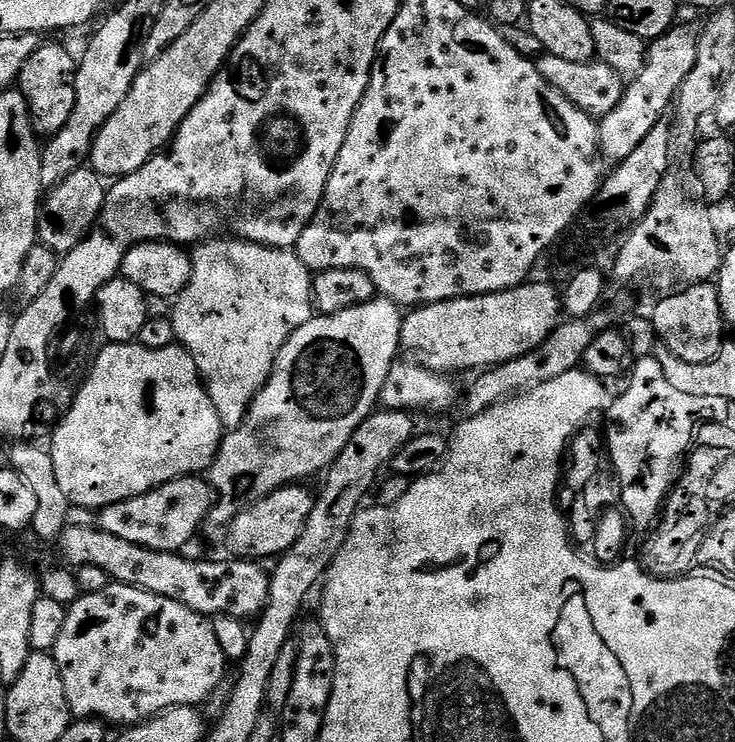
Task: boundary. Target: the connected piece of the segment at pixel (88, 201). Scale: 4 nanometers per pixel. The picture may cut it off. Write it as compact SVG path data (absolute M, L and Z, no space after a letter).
M85 166L74 170L58 187L51 189L43 197L38 225L39 243L45 244L50 250L63 254L74 250L85 240L96 225L96 219L104 205L106 184L102 177Z

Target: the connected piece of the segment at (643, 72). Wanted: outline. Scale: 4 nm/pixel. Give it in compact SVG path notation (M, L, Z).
M673 26L665 36L651 41L647 45L644 66L640 69L636 80L624 89L624 97L610 110L610 114L599 117L598 120L598 152L605 161L619 162L630 158L630 153L642 143L642 138L654 130L658 121L665 119L670 105L680 92L682 82L686 82L686 74L694 70L694 62L698 58L698 39L695 31L688 28Z

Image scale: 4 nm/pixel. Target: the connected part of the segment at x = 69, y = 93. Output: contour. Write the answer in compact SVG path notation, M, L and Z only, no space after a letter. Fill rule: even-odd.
M41 43L30 58L26 58L26 66L22 66L18 81L18 91L28 103L28 117L32 119L32 128L37 137L51 138L70 122L70 114L74 114L74 78L76 77L77 57L71 56L60 44Z

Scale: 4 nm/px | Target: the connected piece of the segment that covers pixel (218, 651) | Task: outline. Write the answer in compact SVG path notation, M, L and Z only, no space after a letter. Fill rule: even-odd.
M112 582L106 590L98 590L98 594L81 595L80 599L67 605L67 610L66 623L62 625L62 634L58 634L58 642L52 647L51 654L58 662L58 674L62 674L62 686L66 686L66 702L70 706L73 717L103 720L108 726L143 724L145 720L159 716L167 708L200 706L203 700L208 700L215 694L216 687L224 680L226 661L222 654L222 646L218 646L218 638L212 629L212 620L170 598L162 598L158 594L150 594L141 588Z

